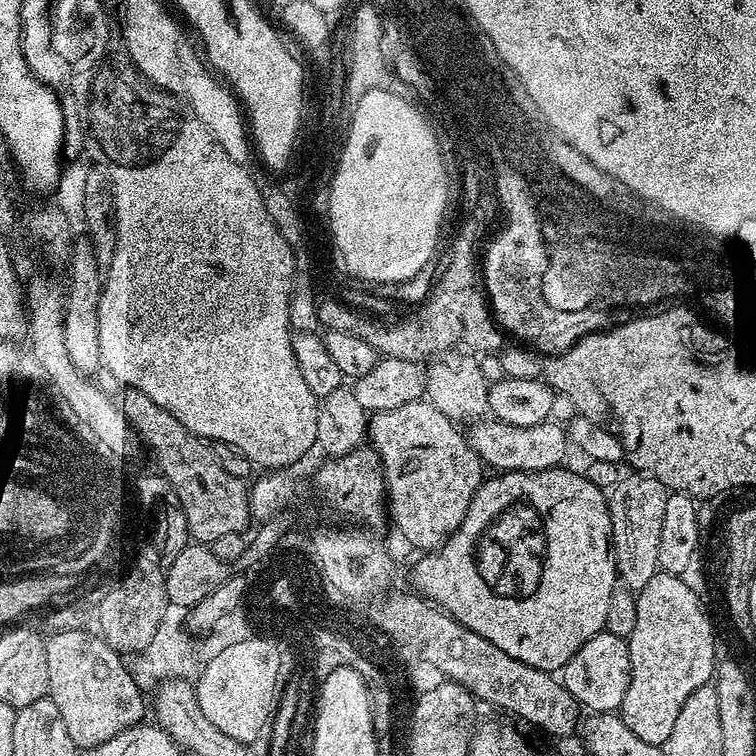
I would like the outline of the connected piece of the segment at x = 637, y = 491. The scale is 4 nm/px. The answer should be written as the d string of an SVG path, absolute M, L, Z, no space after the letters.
M643 474L625 475L610 490L608 509L612 523L612 555L616 558L619 583L638 594L650 578L660 571L658 545L662 535L662 517L666 511L669 489L658 478Z

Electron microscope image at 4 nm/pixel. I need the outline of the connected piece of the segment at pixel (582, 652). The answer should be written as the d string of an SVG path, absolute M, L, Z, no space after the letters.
M603 631L590 638L564 663L562 683L580 704L581 709L592 714L616 712L626 698L626 690L630 690L631 673L632 663L627 639Z

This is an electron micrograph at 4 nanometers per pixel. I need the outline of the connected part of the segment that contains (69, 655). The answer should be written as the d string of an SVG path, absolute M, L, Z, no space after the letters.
M91 631L52 632L47 637L46 657L49 666L48 696L58 706L58 714L62 714L62 722L66 722L66 730L70 730L70 738L74 738L77 749L102 746L119 732L134 727L145 719L144 696L137 677L128 673L123 664L121 653L115 652L99 635Z

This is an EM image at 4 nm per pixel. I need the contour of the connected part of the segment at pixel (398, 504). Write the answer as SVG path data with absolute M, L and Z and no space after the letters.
M427 398L406 402L406 406L398 406L398 410L377 412L368 422L367 439L380 455L384 467L386 508L391 523L393 520L407 542L420 552L436 551L462 526L462 518L466 518L466 510L470 510L470 502L486 476L484 461L472 449L469 437L459 430L453 420Z

